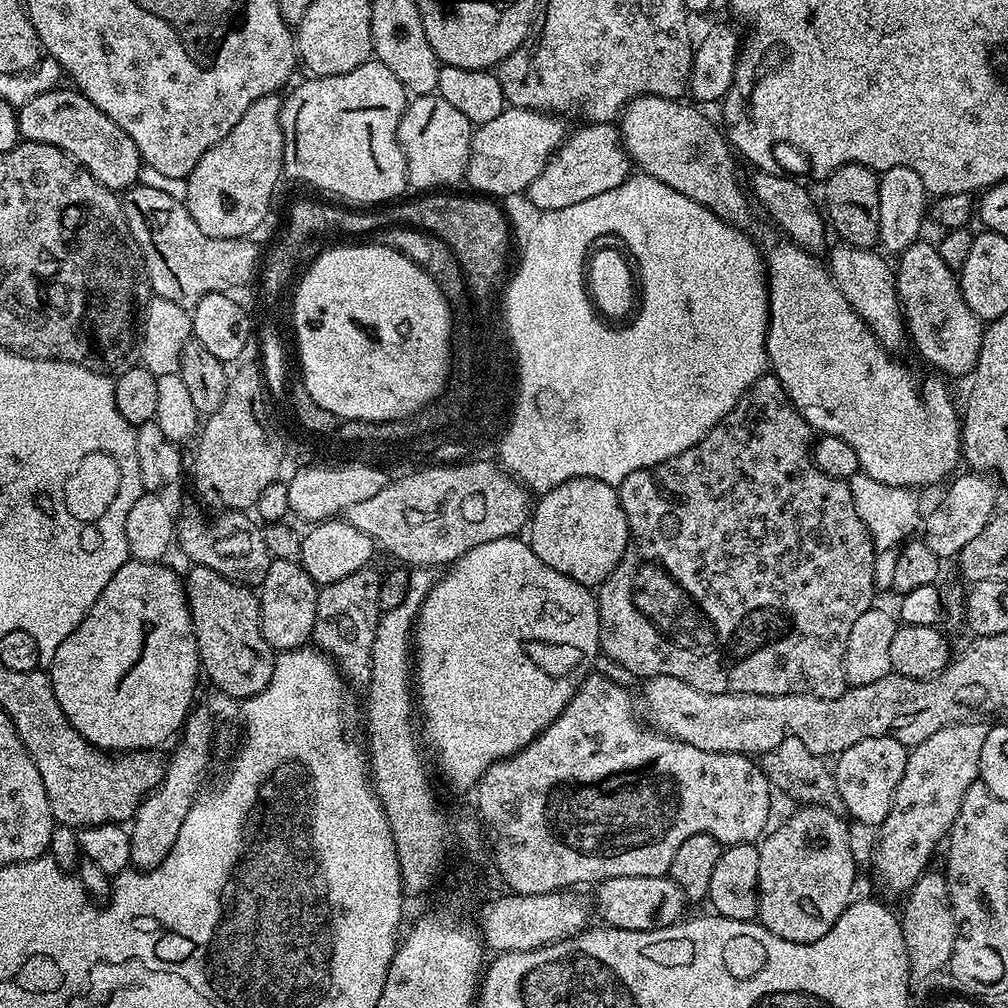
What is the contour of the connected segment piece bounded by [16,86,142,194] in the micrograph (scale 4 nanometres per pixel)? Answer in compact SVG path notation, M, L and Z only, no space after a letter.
M67 87L38 94L38 98L30 98L30 102L17 111L16 121L21 137L58 146L58 150L73 156L99 184L111 192L123 193L140 179L142 161L138 146L134 146L134 138L110 122L110 118L106 118L106 114L102 114L102 110L98 110L90 98L83 96L79 90Z

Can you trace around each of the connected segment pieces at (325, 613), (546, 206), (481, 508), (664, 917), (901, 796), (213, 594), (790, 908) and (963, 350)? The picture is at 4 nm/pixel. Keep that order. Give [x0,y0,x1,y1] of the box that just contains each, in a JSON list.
[[311,566,382,689],[526,123,634,212],[346,459,530,568],[598,876,686,932],[872,719,989,894],[183,564,277,702],[758,804,856,944],[895,242,985,377]]

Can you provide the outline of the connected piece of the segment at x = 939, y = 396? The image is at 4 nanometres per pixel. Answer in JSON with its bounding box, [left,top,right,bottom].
[766,242,962,490]

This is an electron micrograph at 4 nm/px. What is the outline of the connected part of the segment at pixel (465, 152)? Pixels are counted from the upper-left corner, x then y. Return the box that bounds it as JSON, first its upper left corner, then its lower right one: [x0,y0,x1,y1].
[398,94,474,190]

